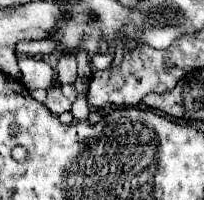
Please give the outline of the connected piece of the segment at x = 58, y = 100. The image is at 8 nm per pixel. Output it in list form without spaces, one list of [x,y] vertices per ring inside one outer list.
[[[51,86],[51,88],[47,90],[47,100],[45,100],[43,104],[45,104],[45,108],[51,110],[51,114],[55,114],[55,116],[71,110],[71,102],[61,94],[61,88],[59,88],[59,86]]]

